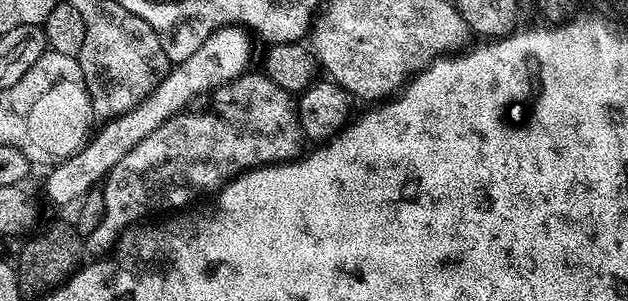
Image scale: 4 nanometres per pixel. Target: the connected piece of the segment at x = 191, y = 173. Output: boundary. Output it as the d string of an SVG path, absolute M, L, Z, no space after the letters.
M244 74L236 80L216 88L210 97L210 108L205 112L191 113L182 111L178 116L169 118L149 138L141 138L117 166L102 181L105 210L97 230L85 238L85 248L91 254L107 254L115 247L119 234L131 224L140 223L148 214L159 214L164 210L182 210L188 207L195 196L191 188L218 189L231 177L248 168L260 168L265 164L281 164L284 160L294 160L300 155L305 137L299 125L299 113L292 93L281 90L265 74L251 76Z

